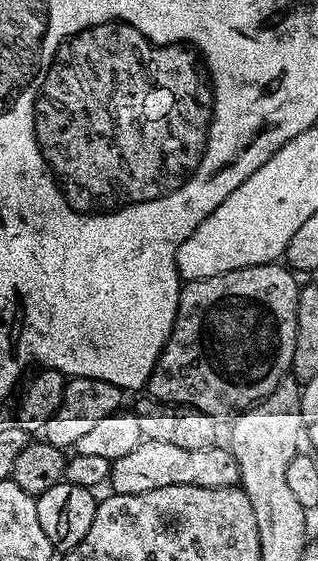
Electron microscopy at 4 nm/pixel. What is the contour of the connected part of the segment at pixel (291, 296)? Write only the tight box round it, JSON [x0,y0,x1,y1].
[147,262,302,418]

